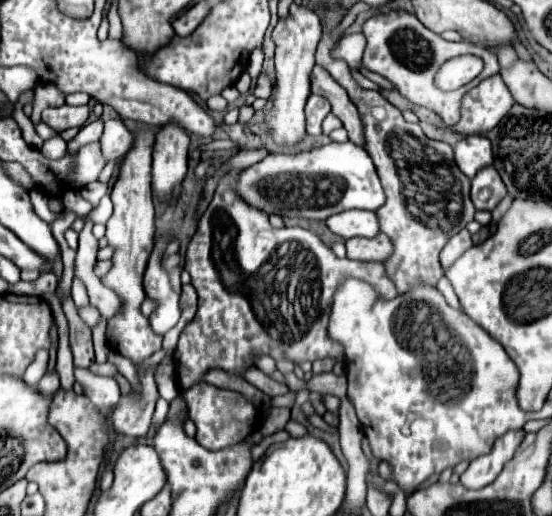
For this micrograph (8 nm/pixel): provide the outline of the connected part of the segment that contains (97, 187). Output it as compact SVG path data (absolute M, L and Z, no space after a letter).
M99 181L94 182L94 184L88 184L86 188L82 188L82 196L92 204L92 210L98 206L100 198L108 193L109 186L106 186L106 184L102 184L102 182Z

